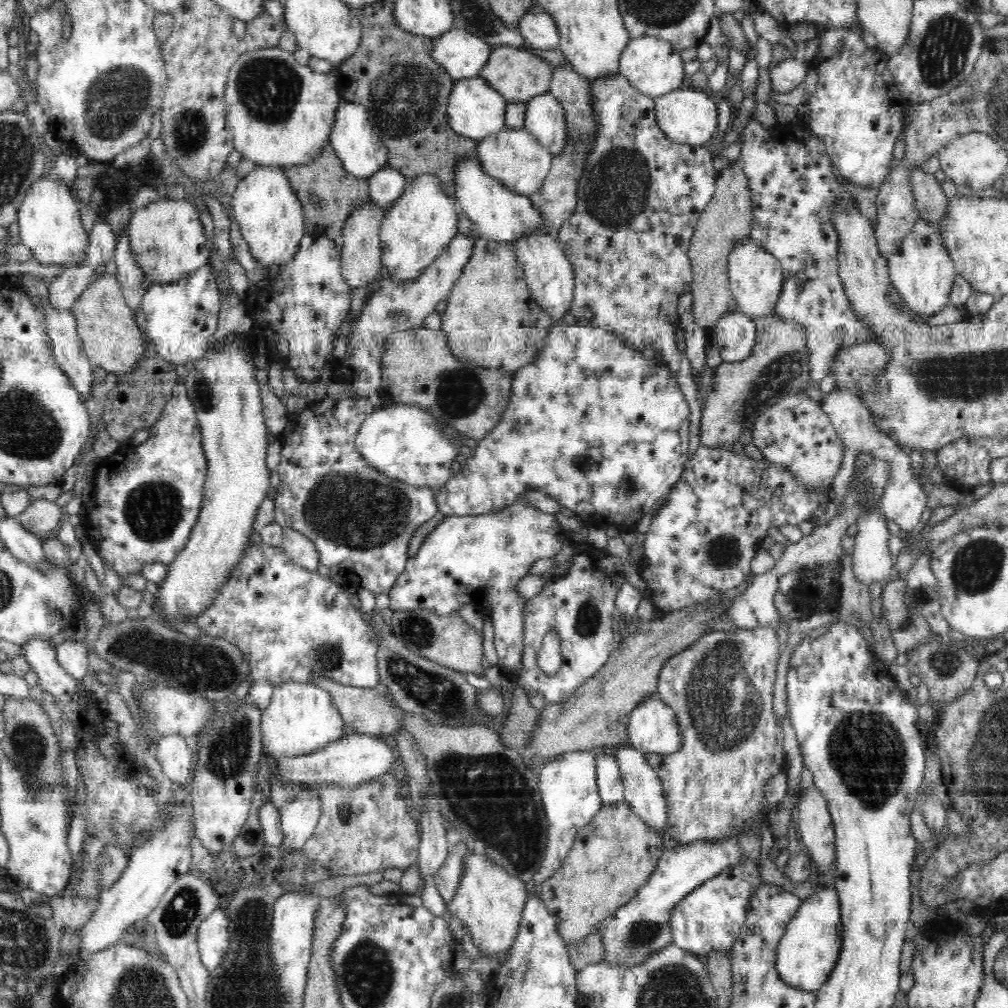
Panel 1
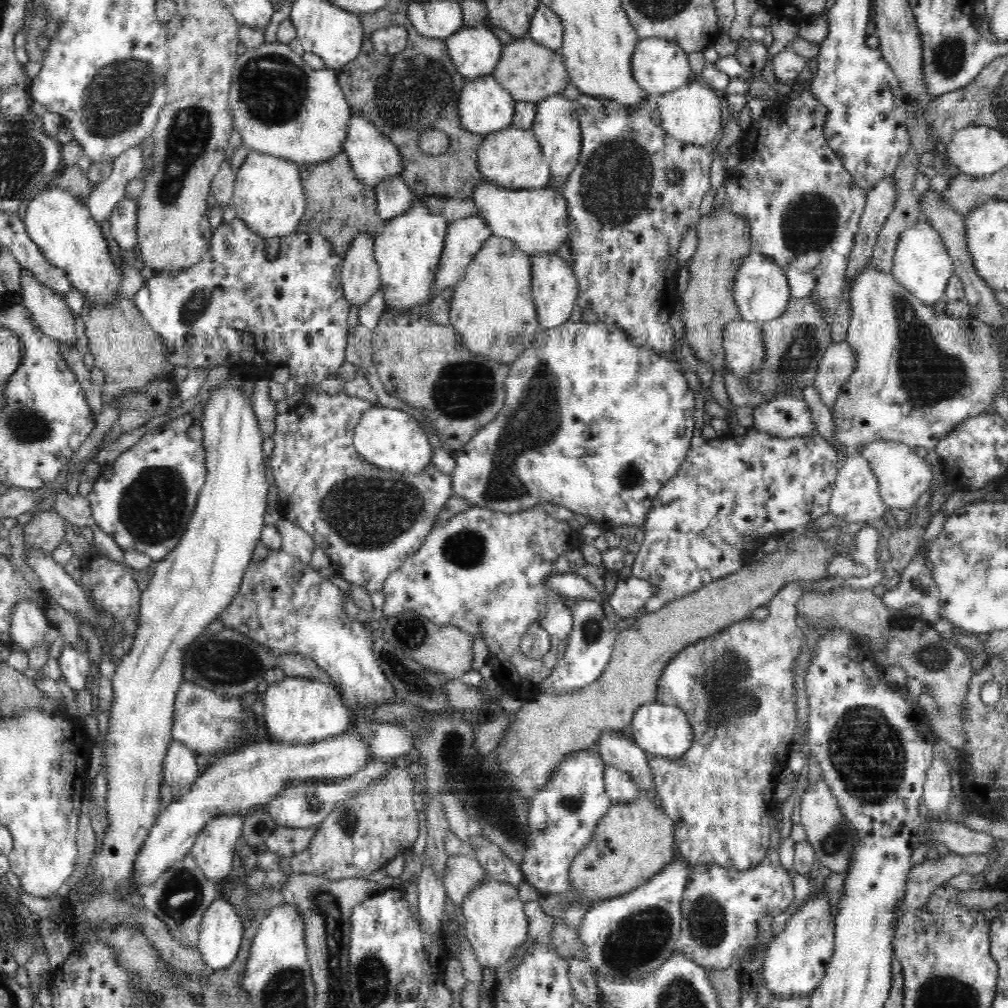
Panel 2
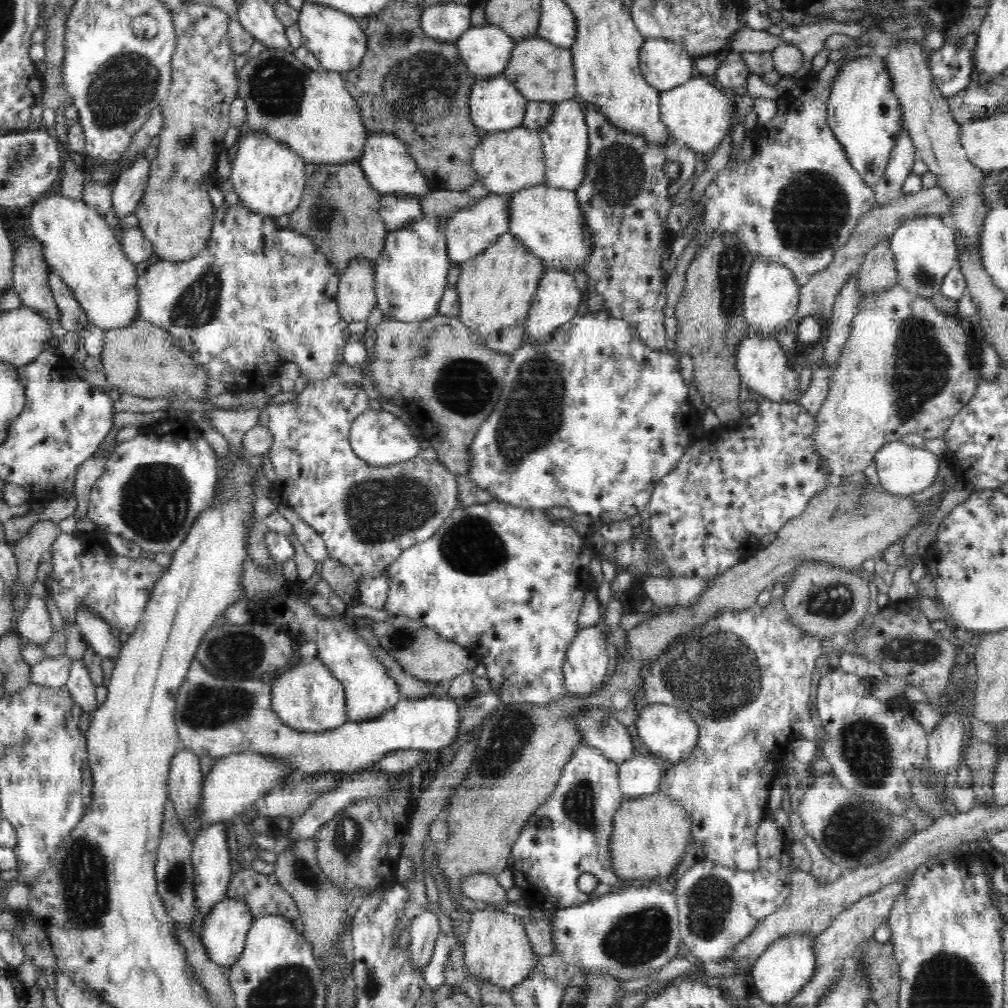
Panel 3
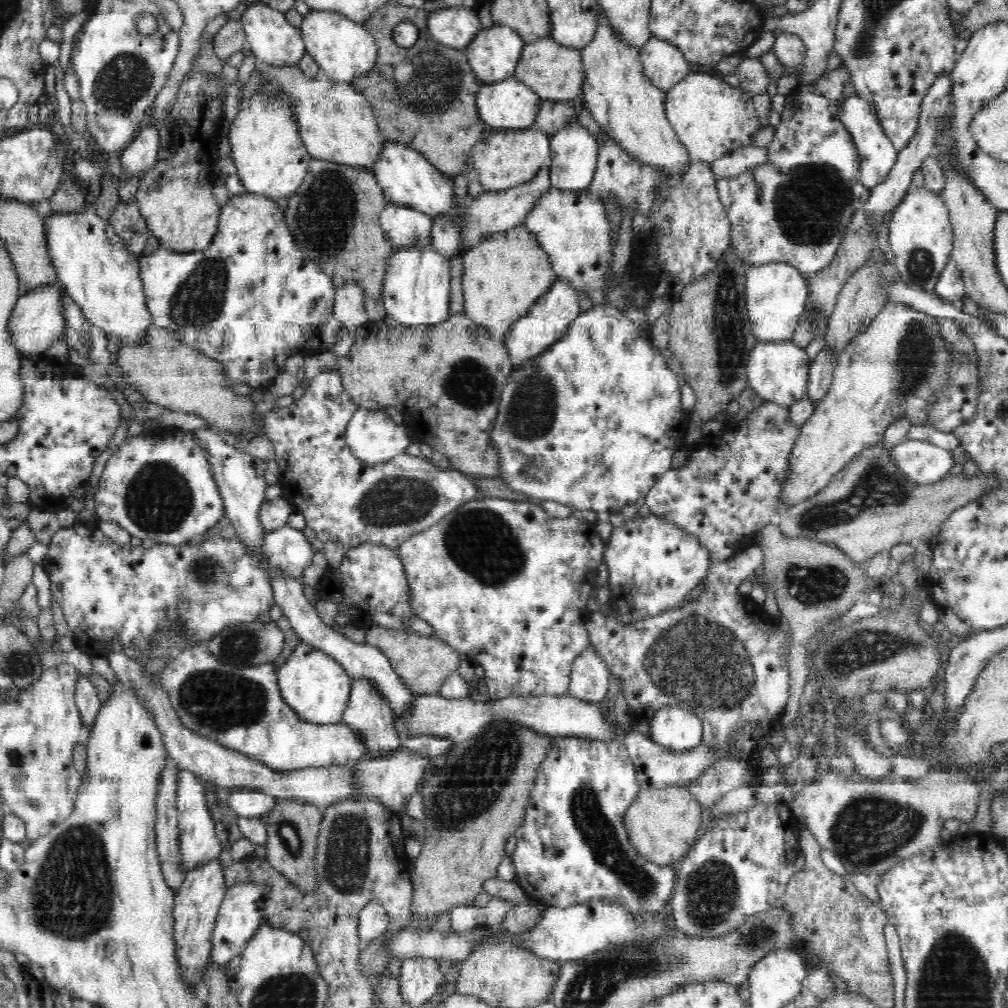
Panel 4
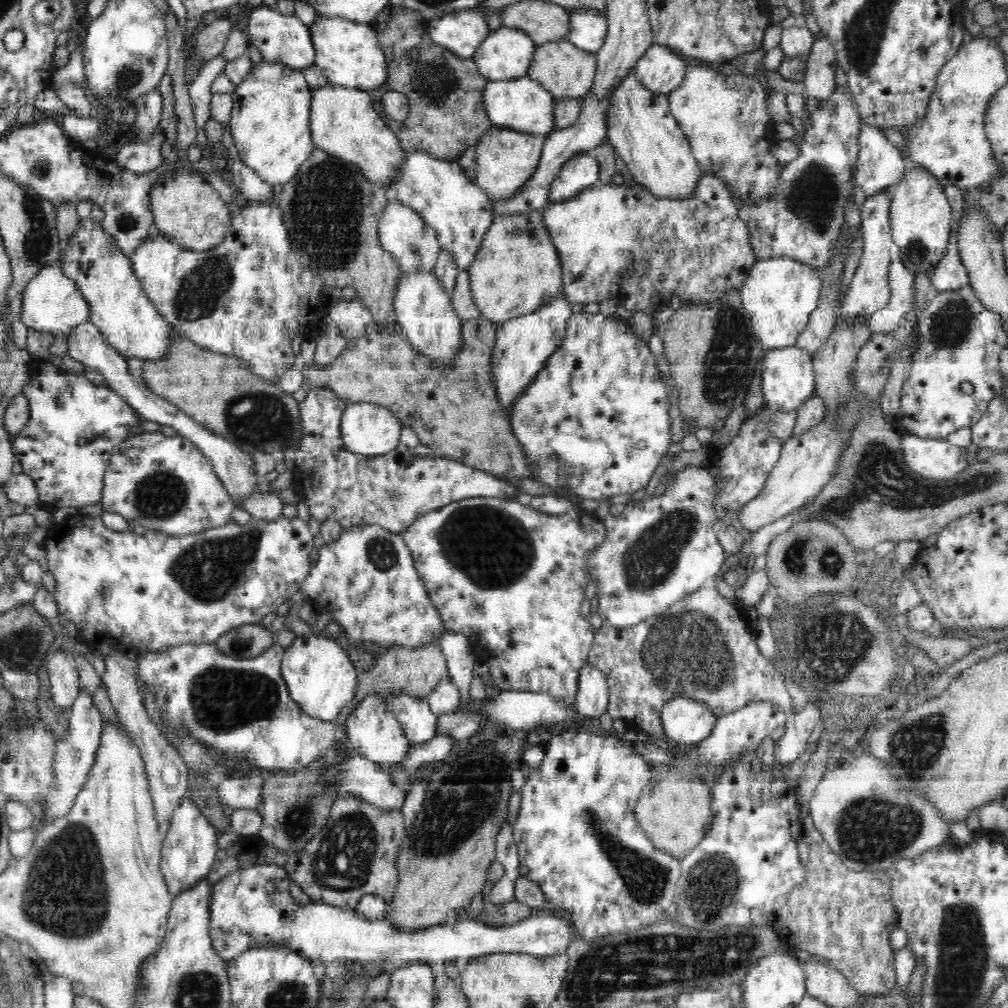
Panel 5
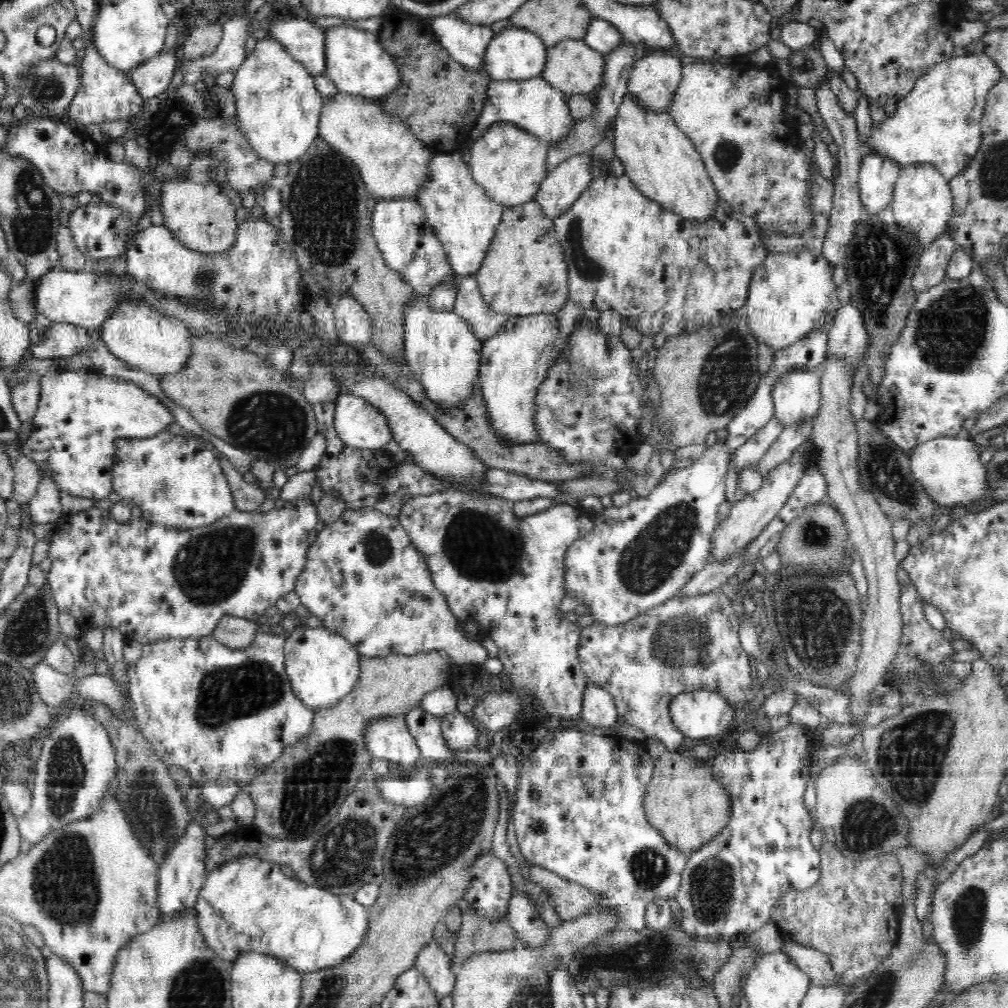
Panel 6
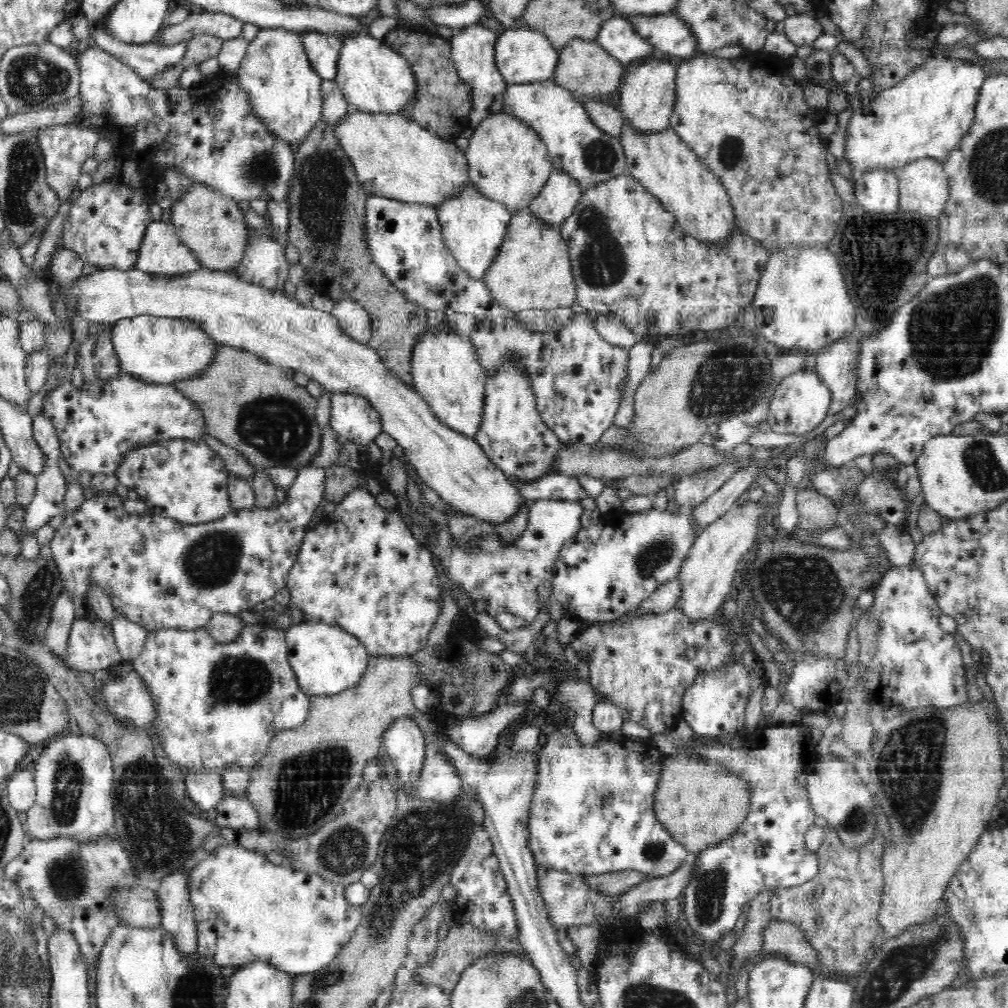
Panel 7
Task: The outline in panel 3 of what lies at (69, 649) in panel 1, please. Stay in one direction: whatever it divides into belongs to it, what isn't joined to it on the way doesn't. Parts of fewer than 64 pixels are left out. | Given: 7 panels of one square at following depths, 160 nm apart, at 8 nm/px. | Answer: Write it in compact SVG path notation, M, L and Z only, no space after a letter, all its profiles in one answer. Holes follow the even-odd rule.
M71 660L66 686L76 704L80 705L87 713L91 713L98 708L96 706L97 686L93 684L88 668L82 660Z

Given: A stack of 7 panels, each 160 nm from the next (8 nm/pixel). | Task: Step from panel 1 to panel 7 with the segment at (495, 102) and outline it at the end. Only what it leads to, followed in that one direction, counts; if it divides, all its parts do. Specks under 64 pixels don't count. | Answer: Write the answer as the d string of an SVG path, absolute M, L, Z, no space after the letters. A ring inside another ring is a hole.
M550 79L540 83L508 85L504 98L500 111L512 113L536 130L546 144L555 170L570 175L583 190L626 174L627 157L620 138L613 138L600 130L588 116L585 104L576 101L570 90Z

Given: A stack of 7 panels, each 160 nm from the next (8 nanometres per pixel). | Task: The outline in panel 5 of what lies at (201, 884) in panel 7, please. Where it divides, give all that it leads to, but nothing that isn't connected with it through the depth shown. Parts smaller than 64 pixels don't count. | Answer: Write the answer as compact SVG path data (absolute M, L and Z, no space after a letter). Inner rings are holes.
M256 864L256 866L250 866L250 868L242 868L238 870L238 872L232 872L232 874L228 874L228 876L224 877L222 880L218 880L218 882L214 883L212 886L210 910L211 916L209 927L213 949L216 951L217 956L219 956L219 958L221 958L222 960L225 960L226 962L231 958L242 954L242 952L248 950L249 948L258 948L268 945L284 945L284 947L288 947L292 949L292 951L296 951L298 955L302 955L310 959L313 966L320 965L322 963L330 968L330 966L332 966L334 963L348 963L350 961L356 961L364 966L375 964L377 966L380 966L381 968L385 968L386 973L389 975L391 975L392 972L394 972L394 970L396 970L397 968L408 965L410 963L418 963L419 960L424 960L424 962L427 962L428 964L440 967L441 964L446 962L446 960L452 960L460 964L465 964L468 963L469 960L473 960L475 957L494 953L524 953L541 957L554 956L556 954L562 954L562 952L566 952L566 950L568 950L568 946L570 946L570 944L574 942L577 935L576 928L572 928L570 923L568 923L568 920L554 916L550 911L543 911L542 913L535 912L528 918L525 918L524 920L521 920L520 922L507 927L493 927L480 922L480 920L474 921L473 919L464 918L462 920L458 920L454 926L442 924L436 925L435 927L425 928L424 930L419 931L402 931L402 929L398 929L396 925L392 925L392 921L388 921L388 919L366 920L357 911L357 909L352 910L350 908L338 908L337 906L324 904L323 902L319 902L318 900L314 901L311 899L307 905L298 905L298 903L296 903L296 901L290 896L289 878L287 872L283 868L280 868L279 866L273 864Z

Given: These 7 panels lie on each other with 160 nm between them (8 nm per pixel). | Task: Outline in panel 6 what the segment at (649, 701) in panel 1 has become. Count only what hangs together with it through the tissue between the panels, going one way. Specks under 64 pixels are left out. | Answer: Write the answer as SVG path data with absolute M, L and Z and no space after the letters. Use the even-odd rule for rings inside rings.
M706 689L679 694L671 700L669 712L677 732L697 739L723 736L736 718L734 706L722 693Z

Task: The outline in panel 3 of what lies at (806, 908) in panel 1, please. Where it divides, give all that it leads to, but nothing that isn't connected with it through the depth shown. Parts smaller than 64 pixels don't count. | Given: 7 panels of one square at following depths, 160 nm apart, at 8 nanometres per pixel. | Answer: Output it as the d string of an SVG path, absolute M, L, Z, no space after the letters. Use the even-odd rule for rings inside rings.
M788 935L775 940L758 957L750 967L753 978L754 991L764 1003L786 1005L794 996L798 996L804 986L811 982L816 972L816 951L814 951L814 937L810 935Z

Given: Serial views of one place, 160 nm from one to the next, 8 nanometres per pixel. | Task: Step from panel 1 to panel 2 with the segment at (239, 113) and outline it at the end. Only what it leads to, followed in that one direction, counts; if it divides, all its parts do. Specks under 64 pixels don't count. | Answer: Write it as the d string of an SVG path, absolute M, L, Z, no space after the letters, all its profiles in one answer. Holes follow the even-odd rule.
M264 43L241 54L233 69L232 87L228 96L233 126L242 137L242 144L250 151L263 152L304 163L323 163L341 152L350 126L351 109L338 84L336 70L312 69L302 56L284 43Z

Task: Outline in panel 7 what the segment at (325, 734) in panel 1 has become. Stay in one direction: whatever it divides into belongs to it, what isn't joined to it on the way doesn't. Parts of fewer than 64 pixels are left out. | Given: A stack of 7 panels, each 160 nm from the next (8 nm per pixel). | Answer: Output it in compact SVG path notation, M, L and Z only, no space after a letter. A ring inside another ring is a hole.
M300 623L286 629L288 660L300 689L308 696L338 695L356 687L367 670L369 652L350 632L325 623Z

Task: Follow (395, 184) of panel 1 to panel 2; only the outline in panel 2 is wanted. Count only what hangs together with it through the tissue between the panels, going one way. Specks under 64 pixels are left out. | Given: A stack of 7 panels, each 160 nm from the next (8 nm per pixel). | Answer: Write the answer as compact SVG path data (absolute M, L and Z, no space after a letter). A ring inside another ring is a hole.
M398 175L382 179L379 185L374 187L377 198L378 214L385 221L414 206L417 198L407 187L405 180Z

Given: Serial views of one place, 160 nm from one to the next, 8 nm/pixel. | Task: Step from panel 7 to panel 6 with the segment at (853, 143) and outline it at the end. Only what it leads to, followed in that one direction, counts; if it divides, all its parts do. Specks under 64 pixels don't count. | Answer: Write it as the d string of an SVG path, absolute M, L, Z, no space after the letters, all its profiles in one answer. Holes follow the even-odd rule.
M984 52L941 61L929 69L905 94L898 110L882 126L874 126L868 140L870 152L901 166L933 164L950 181L965 168L981 146L981 117L989 90L1003 78L998 66Z

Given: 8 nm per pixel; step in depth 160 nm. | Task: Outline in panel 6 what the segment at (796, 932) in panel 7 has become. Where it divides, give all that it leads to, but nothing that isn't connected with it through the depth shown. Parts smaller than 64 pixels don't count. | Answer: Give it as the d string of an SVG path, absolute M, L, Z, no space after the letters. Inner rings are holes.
M784 939L782 952L786 953L795 965L807 973L811 979L811 984L838 984L838 975L832 970L828 956L819 950Z

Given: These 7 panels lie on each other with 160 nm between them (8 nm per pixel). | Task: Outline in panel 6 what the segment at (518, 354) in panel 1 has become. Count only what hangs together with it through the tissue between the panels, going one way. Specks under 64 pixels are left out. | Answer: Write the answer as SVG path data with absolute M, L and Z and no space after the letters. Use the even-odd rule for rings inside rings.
M537 202L506 207L487 255L475 272L483 301L496 314L557 313L569 299L569 270L554 223Z

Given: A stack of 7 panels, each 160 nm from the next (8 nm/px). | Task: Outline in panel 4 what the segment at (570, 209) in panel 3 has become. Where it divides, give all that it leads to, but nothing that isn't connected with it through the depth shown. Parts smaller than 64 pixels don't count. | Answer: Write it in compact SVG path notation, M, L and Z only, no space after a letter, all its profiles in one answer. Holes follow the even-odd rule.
M554 187L547 191L538 198L536 206L527 212L523 225L535 236L544 252L547 252L558 279L570 283L578 294L604 288L608 265L612 261L612 236L603 200L592 200L586 191L561 191Z

